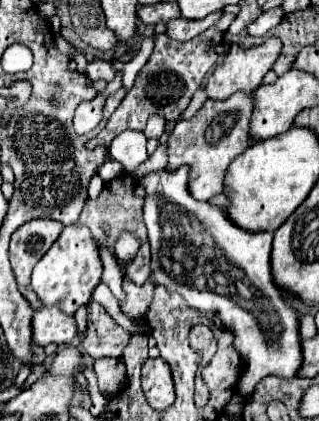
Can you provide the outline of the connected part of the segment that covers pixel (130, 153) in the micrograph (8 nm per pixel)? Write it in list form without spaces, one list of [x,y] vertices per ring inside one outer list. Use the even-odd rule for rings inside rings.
[[[127,129],[119,133],[109,153],[123,165],[123,171],[131,173],[135,181],[145,189],[143,221],[147,225],[151,243],[151,275],[149,281],[165,287],[171,293],[179,293],[185,303],[199,311],[213,311],[219,315],[225,329],[233,333],[235,351],[245,357],[245,373],[239,381],[239,391],[249,395],[253,387],[267,375],[281,379],[299,377],[301,367],[301,335],[299,335],[299,311],[291,305],[293,297],[275,285],[271,275],[271,243],[269,231],[243,231],[227,219],[227,211],[209,201],[193,199],[187,191],[187,179],[191,167],[179,167],[175,171],[163,169],[137,177],[137,169],[149,159],[145,149],[147,137],[143,131]],[[187,213],[197,219],[195,225],[203,229],[197,233],[197,241],[187,245]]]

